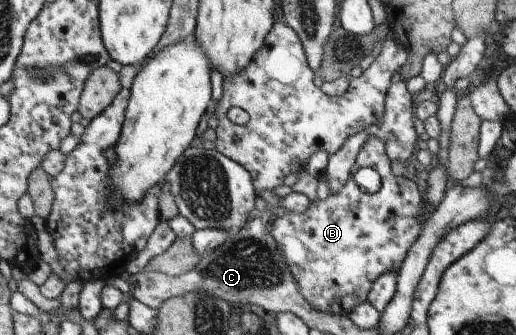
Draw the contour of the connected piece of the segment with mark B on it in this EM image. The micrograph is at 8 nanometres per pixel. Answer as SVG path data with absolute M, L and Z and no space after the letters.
M378 138L366 140L366 146L358 155L356 169L372 168L380 177L380 186L373 194L361 192L358 184L350 177L346 188L338 194L329 193L325 200L314 200L304 214L294 212L280 215L270 226L272 236L278 242L282 256L292 270L300 292L308 300L308 304L319 313L350 314L358 304L367 302L369 288L376 282L378 276L385 275L392 268L399 270L405 254L418 238L422 230L424 218L424 194L420 194L418 184L412 175L394 176L390 170L390 160L385 152L385 143Z

